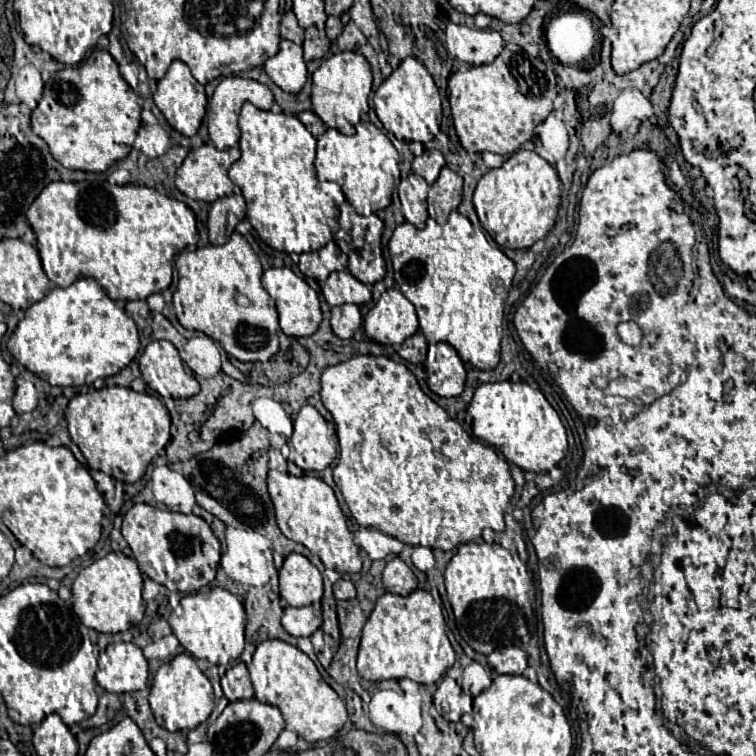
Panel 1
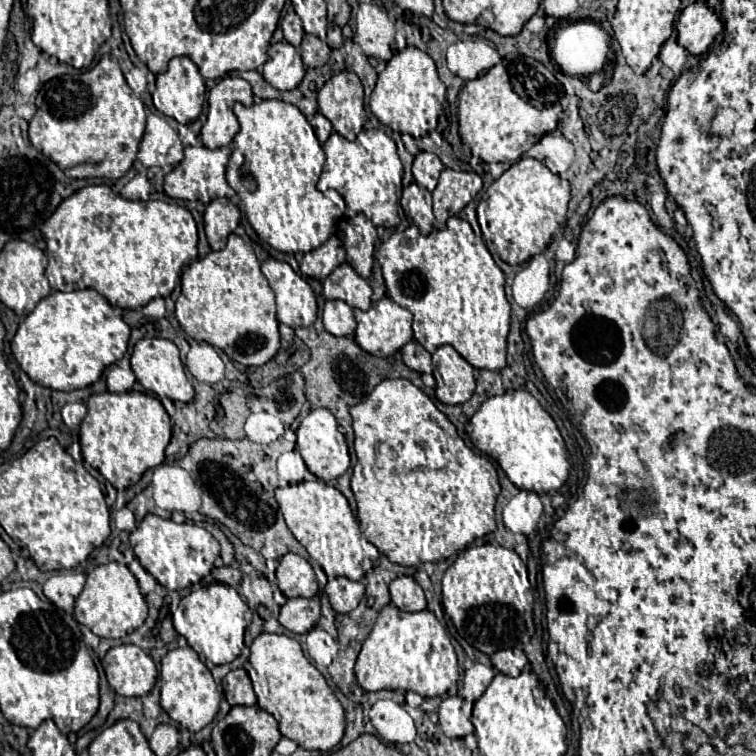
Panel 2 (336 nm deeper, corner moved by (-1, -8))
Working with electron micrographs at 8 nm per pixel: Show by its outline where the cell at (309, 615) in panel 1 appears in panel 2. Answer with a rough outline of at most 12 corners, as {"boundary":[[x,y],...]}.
{"boundary":[[290,598],[278,622],[308,634],[320,618],[316,598]]}

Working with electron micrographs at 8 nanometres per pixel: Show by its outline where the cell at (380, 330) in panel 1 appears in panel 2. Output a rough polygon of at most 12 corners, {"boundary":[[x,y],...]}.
{"boundary":[[384,296],[354,310],[356,342],[386,358],[412,340],[412,314]]}

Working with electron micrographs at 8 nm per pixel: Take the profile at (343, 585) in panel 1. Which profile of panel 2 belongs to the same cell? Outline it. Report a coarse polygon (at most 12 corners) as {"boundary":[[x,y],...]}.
{"boundary":[[332,578],[326,584],[338,614],[354,610],[366,588],[362,582]]}

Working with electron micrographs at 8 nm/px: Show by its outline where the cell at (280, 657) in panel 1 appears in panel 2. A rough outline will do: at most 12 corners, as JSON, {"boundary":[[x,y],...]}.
{"boundary":[[284,634],[252,642],[258,706],[306,750],[334,748],[344,708]]}

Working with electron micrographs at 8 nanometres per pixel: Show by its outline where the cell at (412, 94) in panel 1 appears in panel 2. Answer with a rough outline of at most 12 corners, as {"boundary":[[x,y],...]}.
{"boundary":[[410,46],[378,74],[370,110],[418,140],[436,130],[446,88]]}

